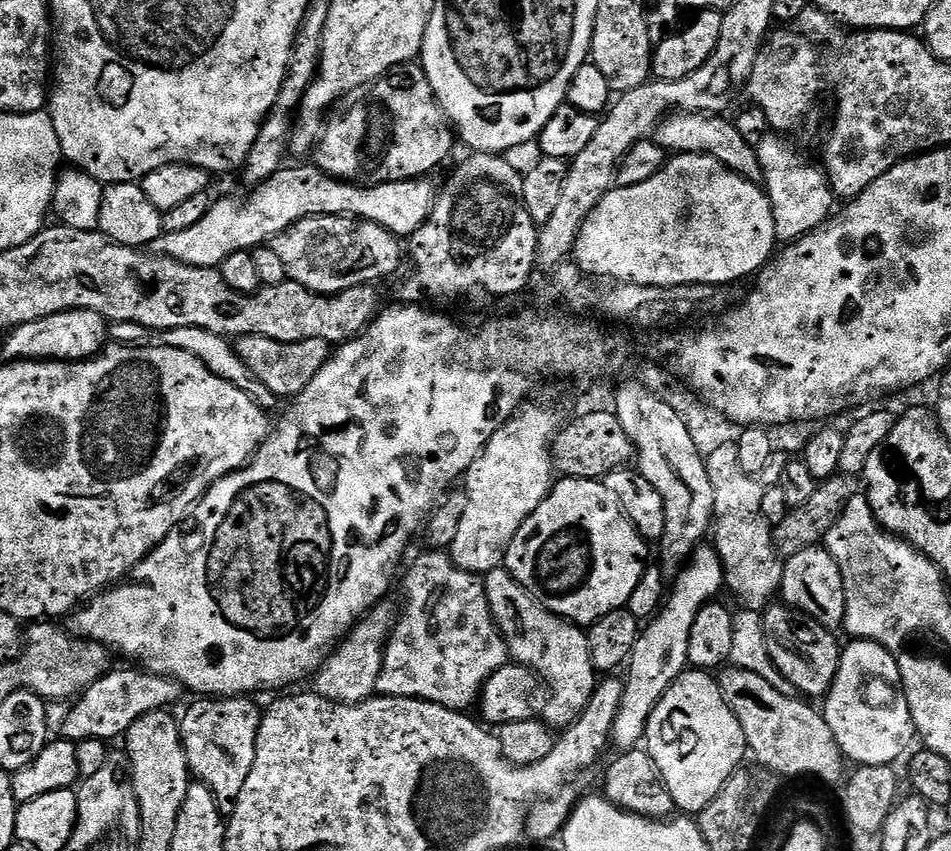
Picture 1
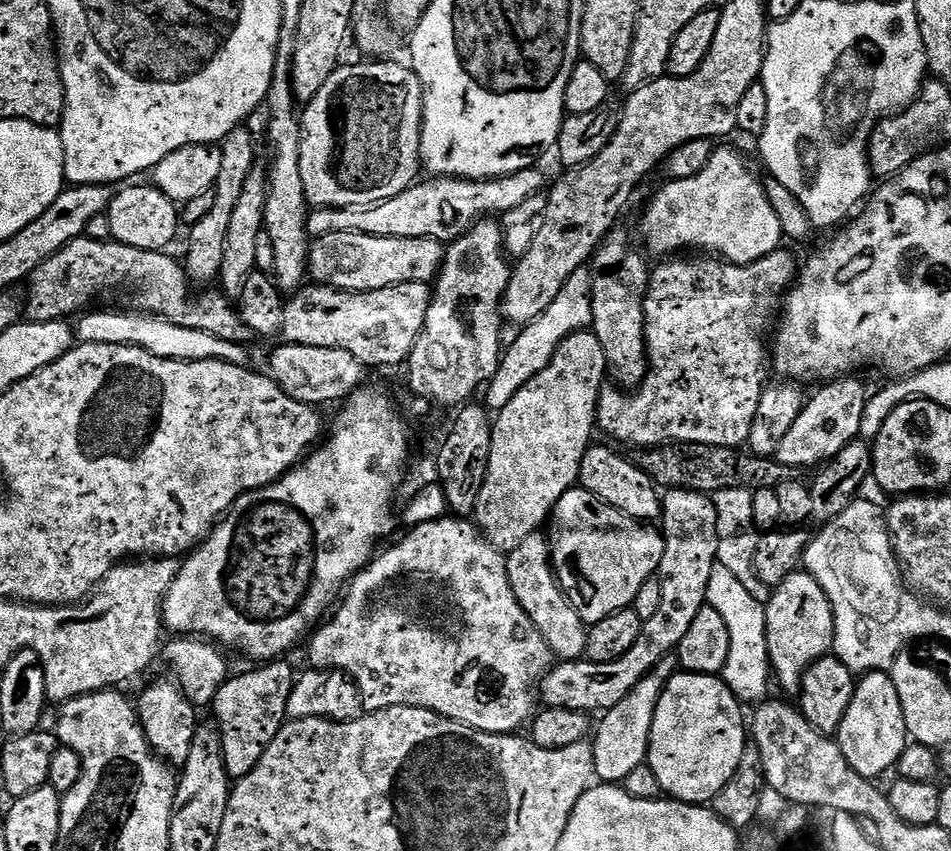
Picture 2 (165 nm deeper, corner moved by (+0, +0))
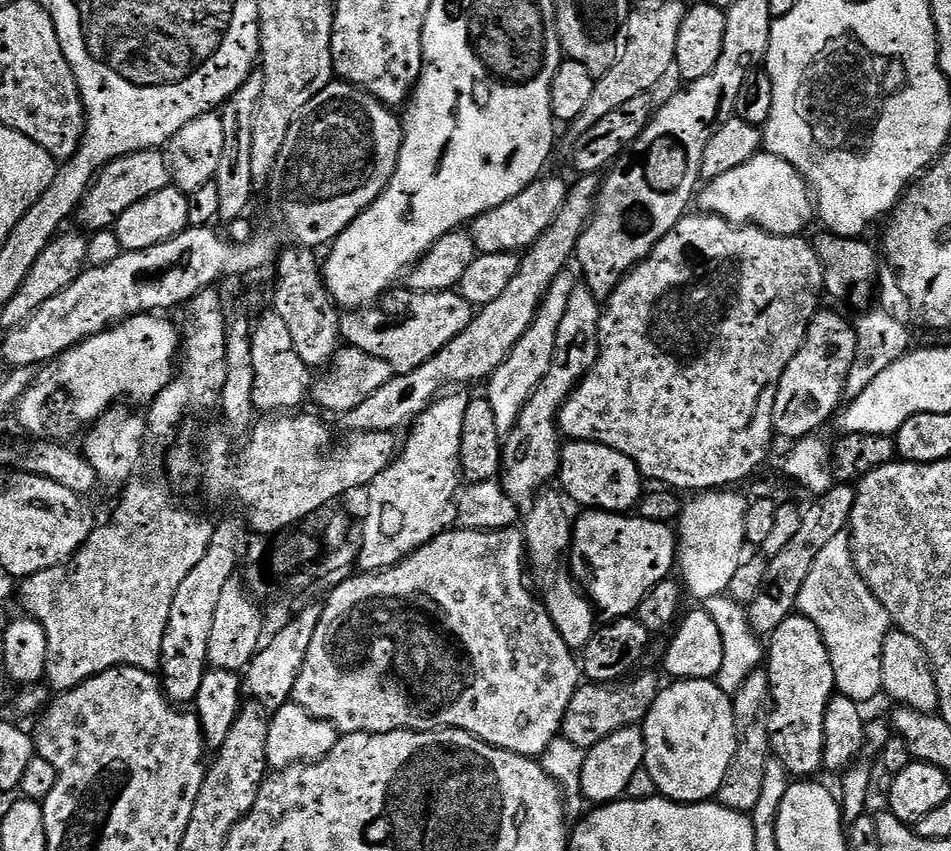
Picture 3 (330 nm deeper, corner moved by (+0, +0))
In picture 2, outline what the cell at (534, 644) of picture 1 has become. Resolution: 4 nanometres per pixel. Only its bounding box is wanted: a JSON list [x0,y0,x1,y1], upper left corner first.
[506,531,588,660]

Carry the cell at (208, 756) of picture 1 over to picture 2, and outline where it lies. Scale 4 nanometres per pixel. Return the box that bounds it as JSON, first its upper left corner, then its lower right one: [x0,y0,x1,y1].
[214,658,294,781]

